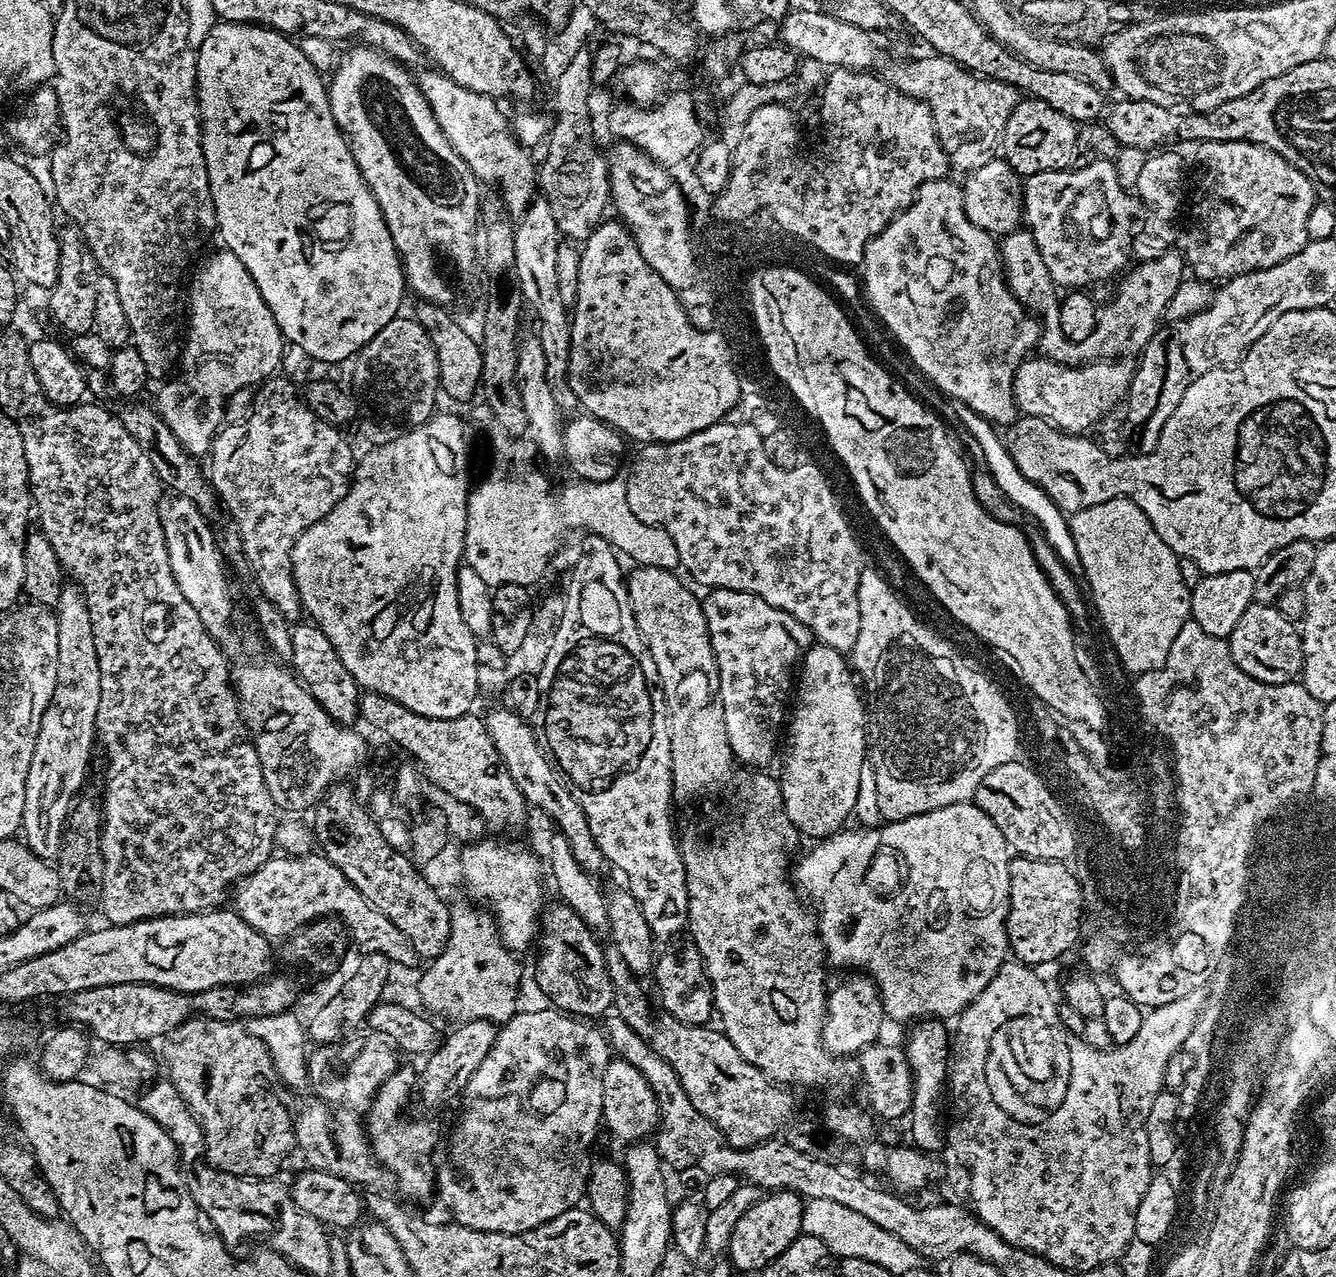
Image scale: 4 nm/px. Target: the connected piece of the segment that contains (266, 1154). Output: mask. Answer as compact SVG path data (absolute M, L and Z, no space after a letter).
M195 1015L163 1037L163 1044L167 1079L171 1080L178 1094L182 1094L186 1106L190 1106L192 1117L200 1123L207 1163L235 1176L275 1177L284 1159L294 1152L297 1145L293 1113L288 1113L287 1106L278 1097L264 1090L268 1086L264 1076L271 1077L274 1071L271 1054L263 1042L236 1020L212 1020L209 1016Z

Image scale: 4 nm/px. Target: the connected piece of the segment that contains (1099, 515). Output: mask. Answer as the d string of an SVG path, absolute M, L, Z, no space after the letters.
M1124 496L1071 513L1068 528L1072 531L1074 546L1078 546L1078 558L1084 567L1083 579L1088 580L1087 591L1092 591L1091 603L1094 608L1096 603L1100 620L1108 631L1107 643L1117 652L1129 673L1149 672L1163 666L1166 654L1170 654L1170 645L1174 643L1174 638L1178 638L1178 630L1182 630L1192 615L1192 593L1186 582L1182 582L1182 574L1178 574L1180 557L1170 550L1170 546L1166 546L1166 542L1162 542L1146 514L1142 514L1134 501Z

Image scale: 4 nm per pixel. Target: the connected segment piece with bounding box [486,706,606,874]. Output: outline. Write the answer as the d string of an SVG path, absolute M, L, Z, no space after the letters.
M511 707L496 708L486 716L488 733L506 766L510 770L510 778L522 790L525 800L533 809L541 808L549 816L551 823L569 840L570 850L582 870L599 874L606 868L606 861L596 839L590 834L590 822L586 822L586 814L582 806L576 803L573 789L566 783L565 777L558 771L550 759L541 737L531 728L527 719L519 716Z

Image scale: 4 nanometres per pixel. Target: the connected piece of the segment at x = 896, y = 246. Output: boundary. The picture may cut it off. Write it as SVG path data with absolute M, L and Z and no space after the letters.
M948 178L943 180L931 180L930 182L926 182L924 185L922 185L922 187L917 190L916 197L912 199L910 204L903 208L901 212L899 212L898 215L895 216L895 218L891 220L891 222L888 223L887 226L885 226L884 229L882 229L881 232L871 240L871 242L868 243L866 250L864 251L864 258L862 261L862 269L864 268L864 276L862 275L862 288L866 293L866 300L870 305L870 308L870 303L872 303L872 308L877 312L878 315L880 315L881 322L884 323L894 335L896 335L897 342L900 343L906 351L908 351L909 358L912 359L918 367L920 367L920 372L925 376L926 379L933 380L933 382L936 383L946 395L948 395L948 398L966 402L966 406L970 406L970 410L974 410L978 414L982 414L982 418L986 418L990 421L990 423L997 426L1007 426L1018 419L1018 409L1016 407L1016 403L1014 402L1014 390L1012 389L1012 376L1014 373L1016 373L1018 366L1022 363L1022 361L1029 359L1030 353L1037 347L1040 340L1040 321L1037 320L1035 316L1031 315L1028 309L1023 308L1023 306L1020 305L1018 298L1014 298L1014 294L1008 288L1008 282L1004 278L1004 263L1000 261L1000 250L997 241L994 239L993 233L982 230L978 226L974 226L974 222L970 222L970 218L966 218L966 210L964 209L964 194L961 185L959 183L951 184L950 181L951 179Z

